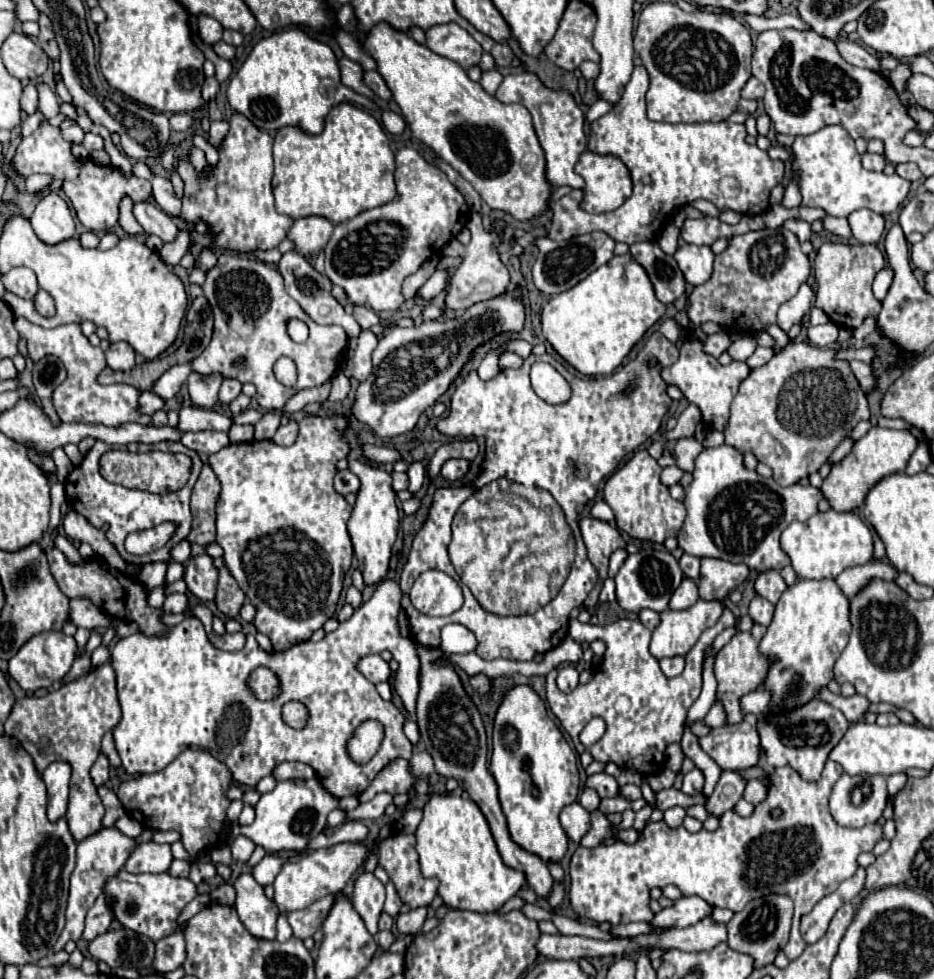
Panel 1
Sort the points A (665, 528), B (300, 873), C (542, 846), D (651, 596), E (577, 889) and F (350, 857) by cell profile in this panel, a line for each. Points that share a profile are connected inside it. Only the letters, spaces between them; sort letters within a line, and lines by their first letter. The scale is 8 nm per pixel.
A
B F
C
D
E

